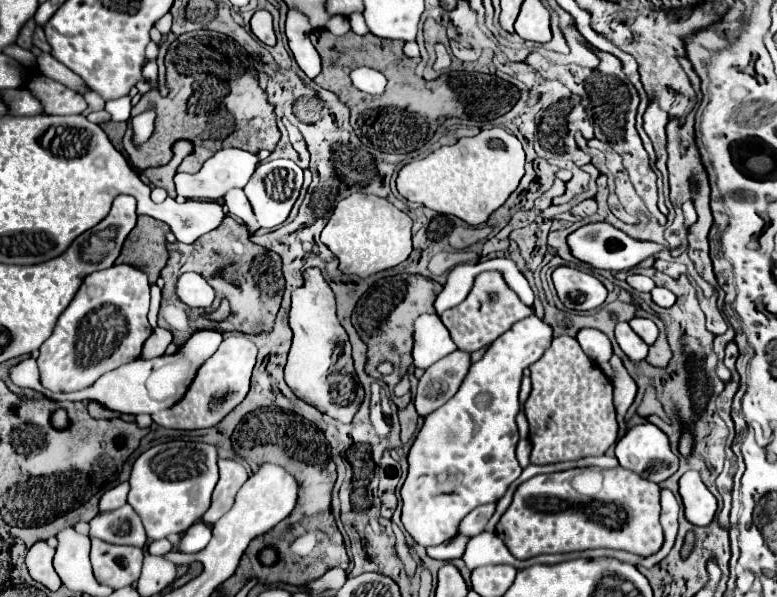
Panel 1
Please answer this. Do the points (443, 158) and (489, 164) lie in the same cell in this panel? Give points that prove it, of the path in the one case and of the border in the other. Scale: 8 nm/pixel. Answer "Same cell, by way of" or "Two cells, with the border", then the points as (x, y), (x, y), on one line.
Same cell, by way of (464, 169)

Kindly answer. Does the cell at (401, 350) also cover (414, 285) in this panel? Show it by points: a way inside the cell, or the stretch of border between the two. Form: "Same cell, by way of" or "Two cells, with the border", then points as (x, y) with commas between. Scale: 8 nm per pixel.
Same cell, by way of (393, 328), (402, 310)

